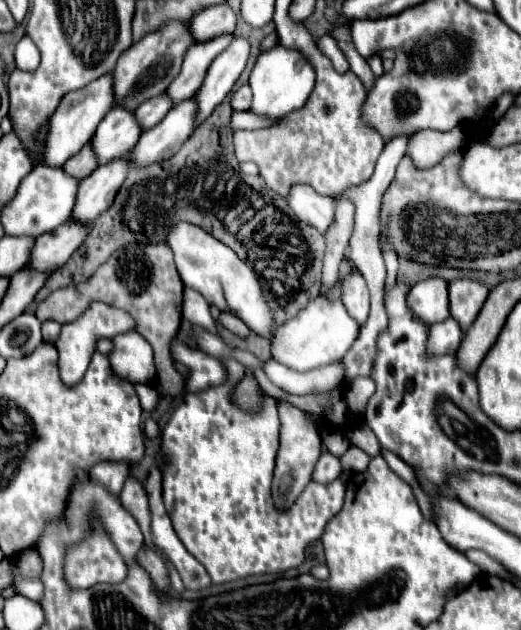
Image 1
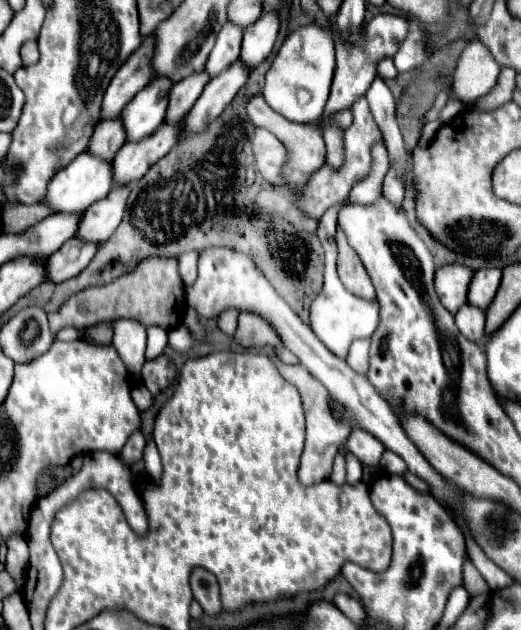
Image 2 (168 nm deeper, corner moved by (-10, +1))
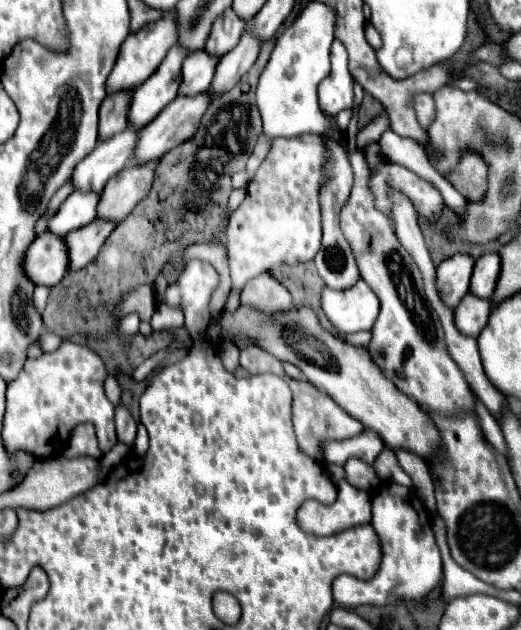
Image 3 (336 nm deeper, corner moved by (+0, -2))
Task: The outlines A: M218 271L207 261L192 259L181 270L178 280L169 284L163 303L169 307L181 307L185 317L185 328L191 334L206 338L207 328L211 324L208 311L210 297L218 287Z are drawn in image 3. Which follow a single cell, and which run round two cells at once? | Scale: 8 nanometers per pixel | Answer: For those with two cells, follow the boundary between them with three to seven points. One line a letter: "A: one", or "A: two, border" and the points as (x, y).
A: one

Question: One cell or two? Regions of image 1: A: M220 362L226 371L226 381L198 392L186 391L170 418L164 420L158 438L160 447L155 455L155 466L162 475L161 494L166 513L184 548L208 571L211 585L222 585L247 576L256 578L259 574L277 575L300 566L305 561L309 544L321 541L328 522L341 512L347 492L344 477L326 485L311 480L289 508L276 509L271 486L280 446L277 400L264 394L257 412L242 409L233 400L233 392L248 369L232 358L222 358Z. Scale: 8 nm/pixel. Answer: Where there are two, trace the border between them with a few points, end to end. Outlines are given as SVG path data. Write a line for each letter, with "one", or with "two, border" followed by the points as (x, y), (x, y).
A: one

